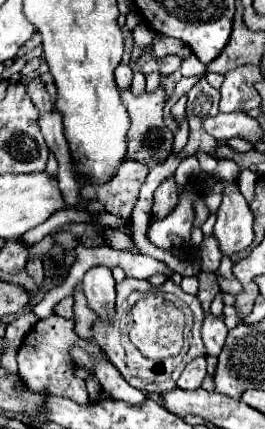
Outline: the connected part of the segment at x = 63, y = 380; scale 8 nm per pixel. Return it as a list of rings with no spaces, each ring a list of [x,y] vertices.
[[[50,315],[46,319],[40,319],[38,325],[24,337],[22,347],[18,351],[18,373],[26,379],[26,385],[32,391],[68,397],[68,399],[80,401],[82,405],[96,403],[100,397],[100,385],[92,377],[90,369],[84,369],[78,365],[74,365],[74,367],[68,365],[72,361],[72,357],[68,353],[70,345],[84,345],[88,349],[88,353],[92,355],[92,359],[106,359],[102,349],[96,349],[96,345],[88,345],[86,341],[80,341],[80,337],[76,337],[72,319]]]

